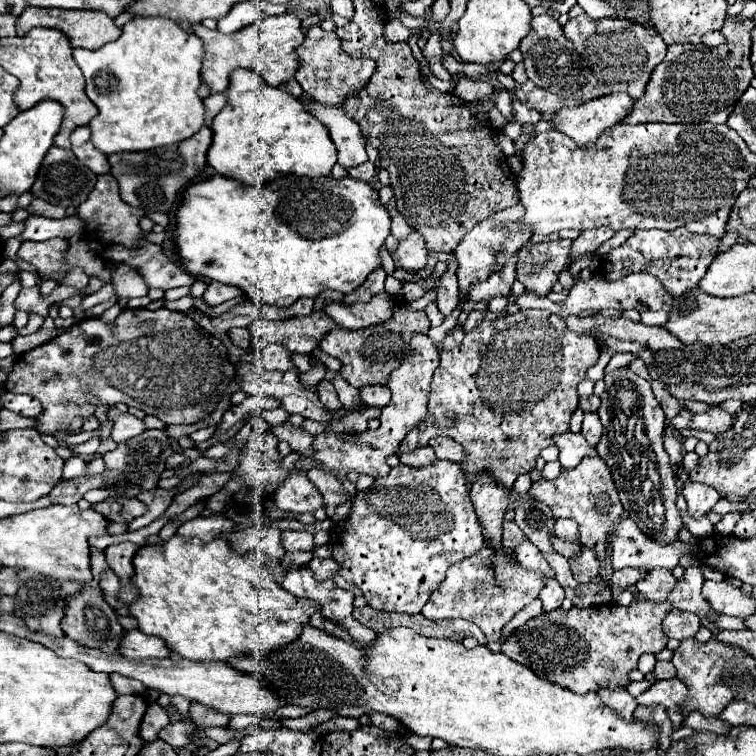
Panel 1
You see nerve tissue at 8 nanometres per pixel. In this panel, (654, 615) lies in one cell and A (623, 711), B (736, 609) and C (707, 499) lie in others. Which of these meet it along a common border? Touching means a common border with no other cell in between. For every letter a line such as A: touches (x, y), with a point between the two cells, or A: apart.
A: touches (611, 687)
B: touches (704, 598)
C: apart

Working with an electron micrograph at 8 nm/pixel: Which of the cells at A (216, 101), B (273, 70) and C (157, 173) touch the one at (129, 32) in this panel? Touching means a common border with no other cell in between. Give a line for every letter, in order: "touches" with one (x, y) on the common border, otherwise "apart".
A: touches (205, 112)
B: touches (203, 54)
C: touches (157, 147)

